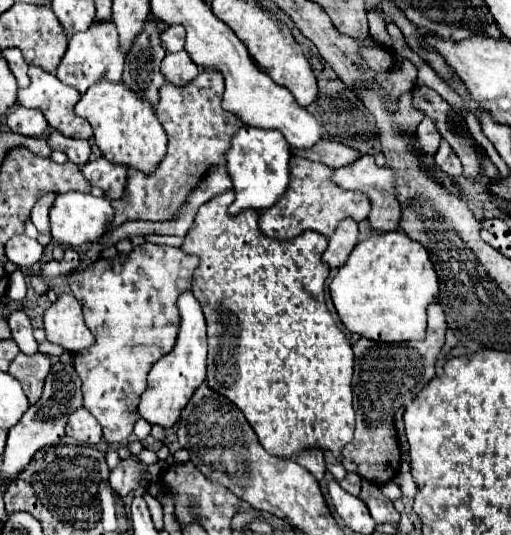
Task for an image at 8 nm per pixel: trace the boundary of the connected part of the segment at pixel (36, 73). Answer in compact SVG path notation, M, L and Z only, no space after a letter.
M32 65L28 73L30 73L30 81L32 81L32 83L30 83L28 89L20 89L20 91L18 91L18 103L24 105L24 107L36 107L36 109L40 109L40 111L44 113L46 121L48 121L54 129L58 129L60 133L66 133L66 137L92 139L94 131L92 131L90 123L88 123L86 119L80 119L80 117L74 113L74 105L76 105L78 99L80 99L78 89L74 89L74 87L62 83L54 73L48 73L48 71L44 71L42 67L36 67L36 65Z

